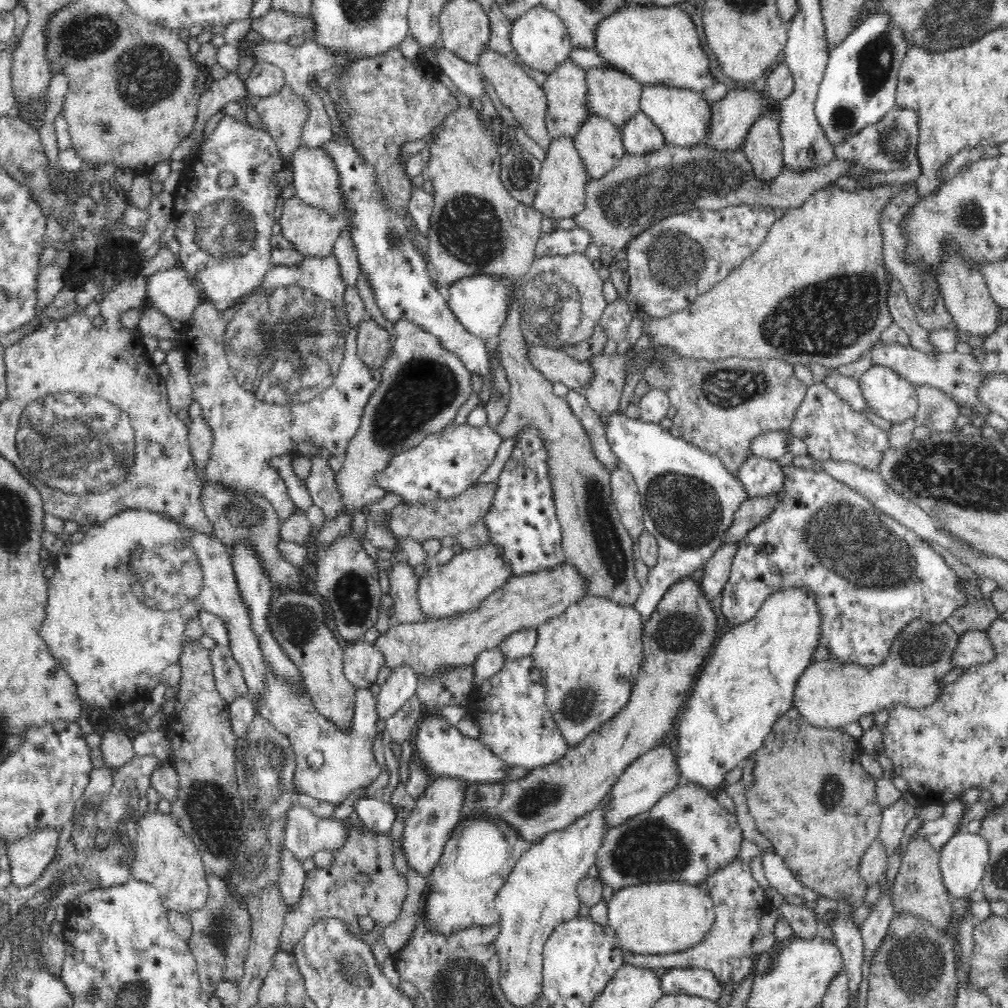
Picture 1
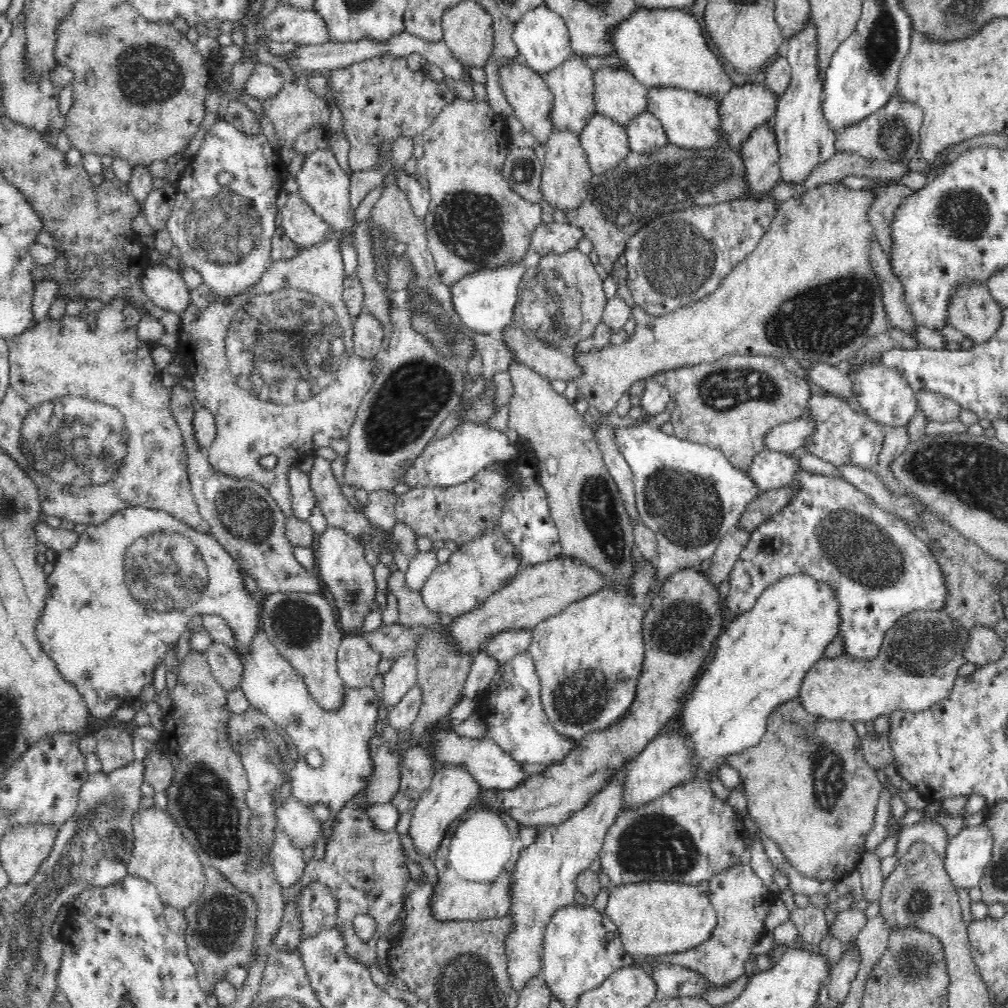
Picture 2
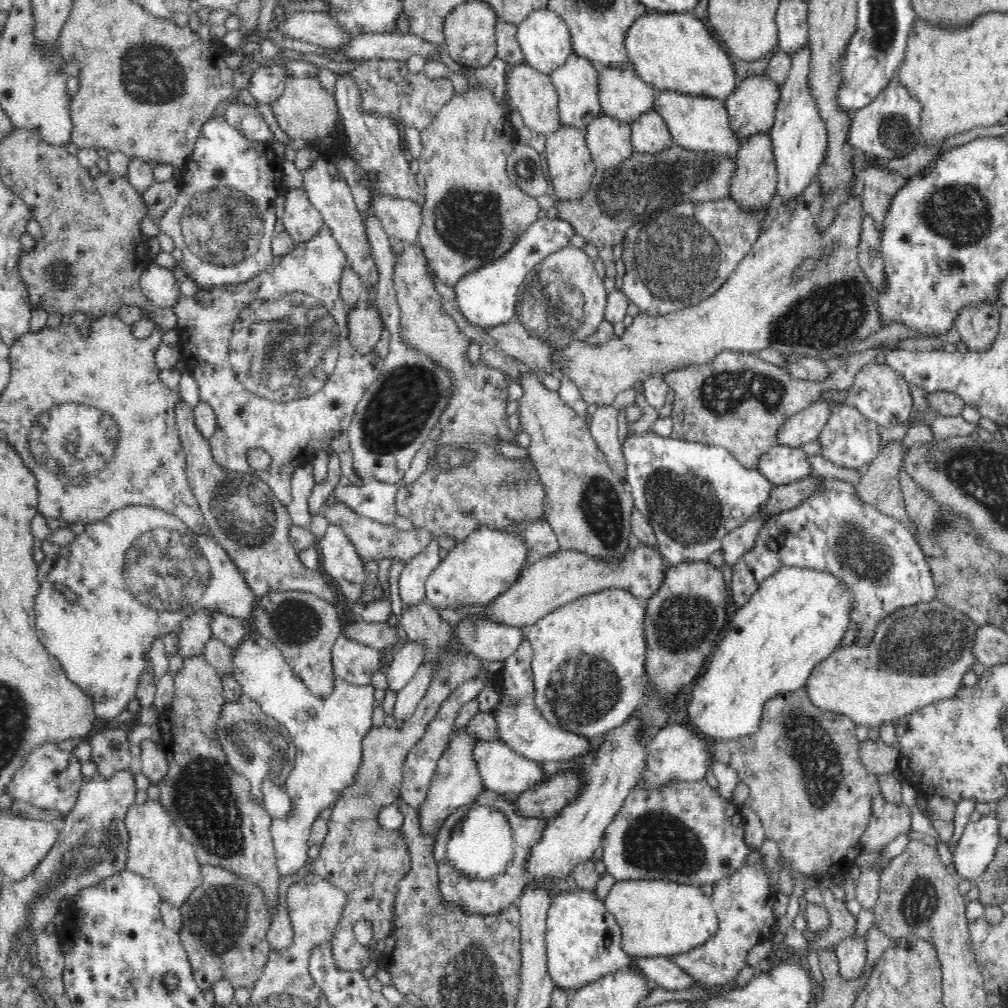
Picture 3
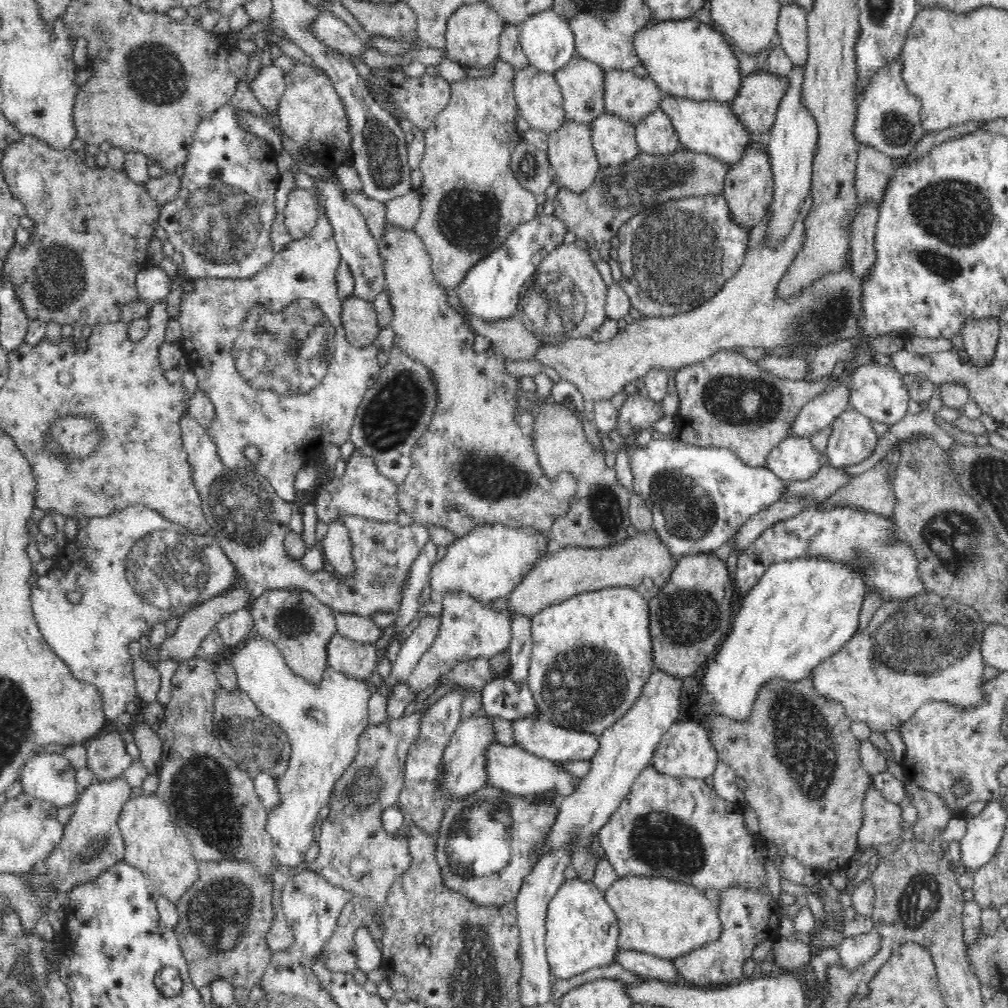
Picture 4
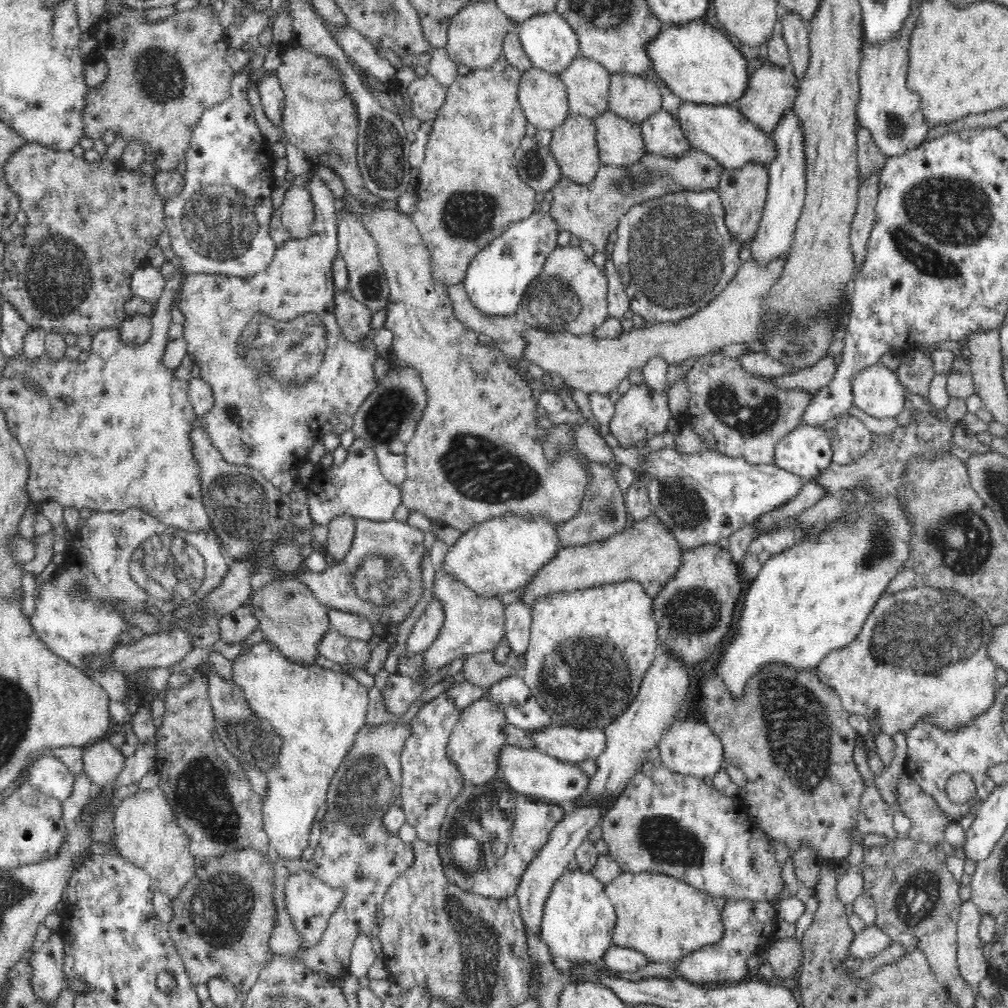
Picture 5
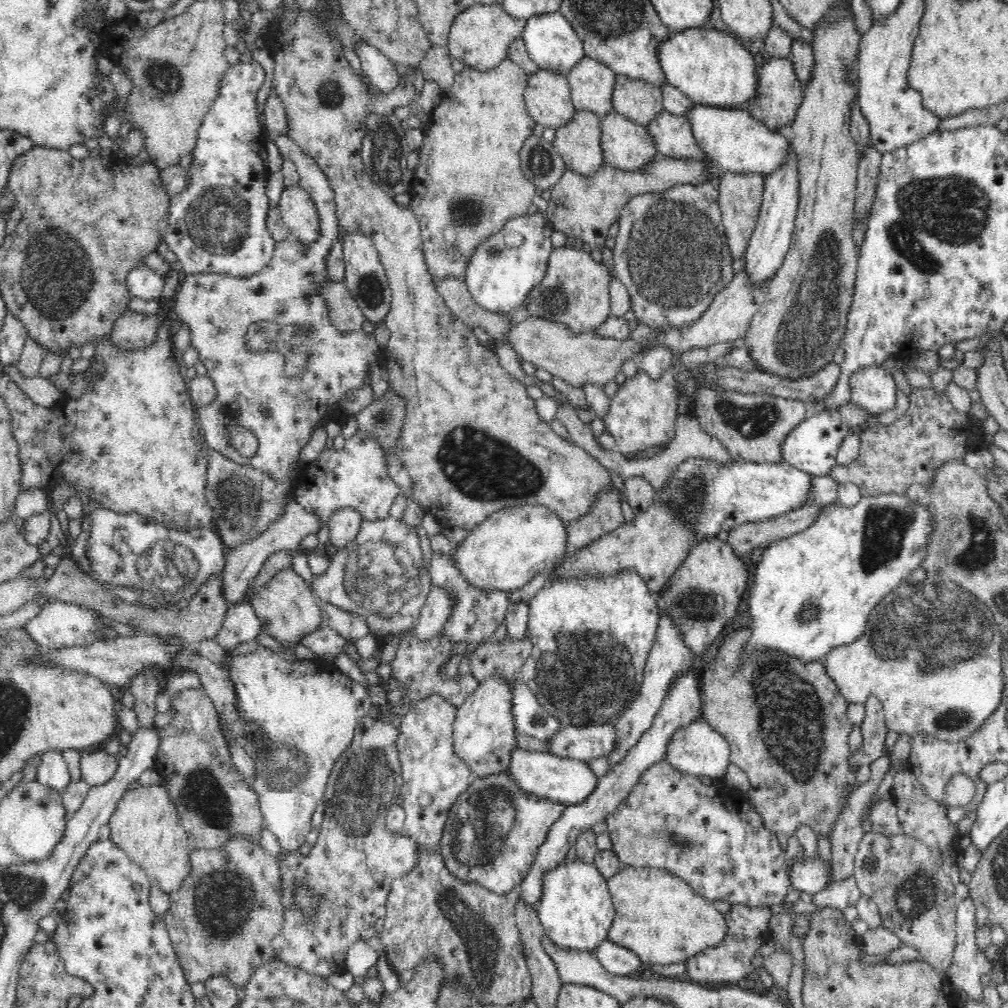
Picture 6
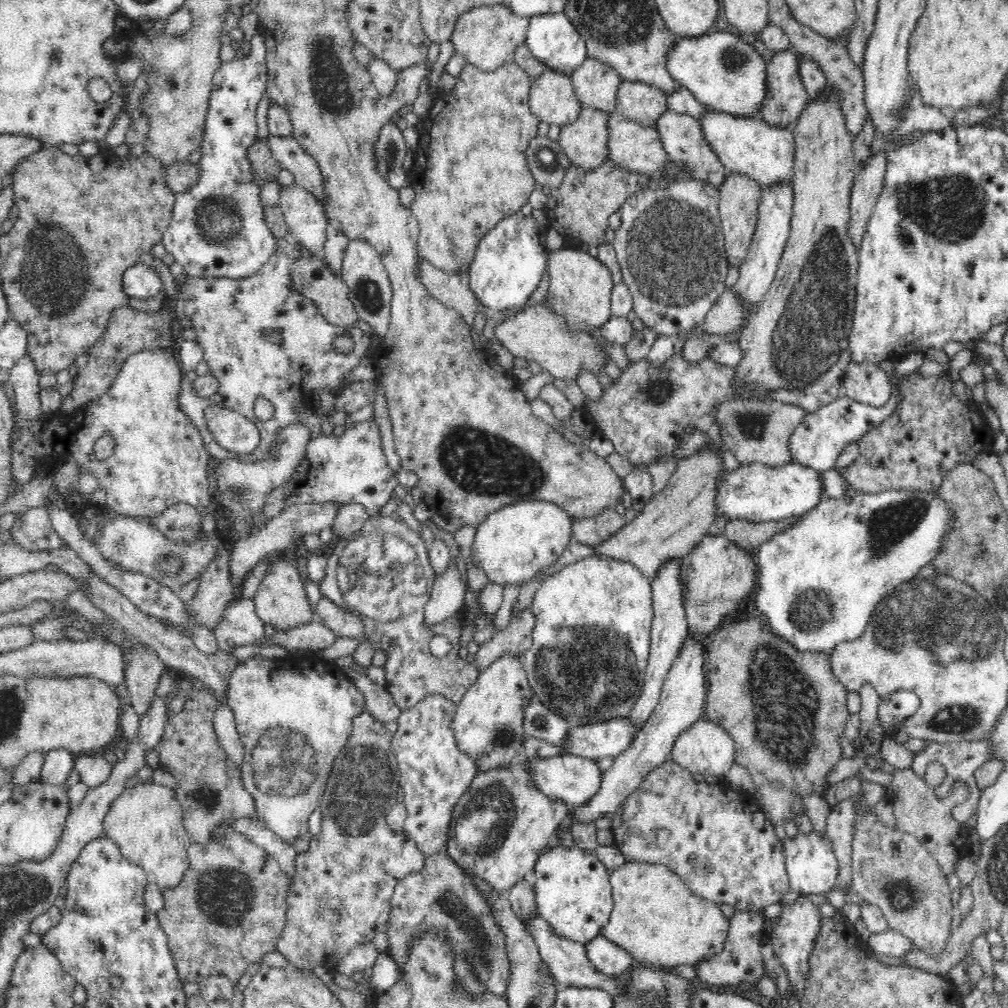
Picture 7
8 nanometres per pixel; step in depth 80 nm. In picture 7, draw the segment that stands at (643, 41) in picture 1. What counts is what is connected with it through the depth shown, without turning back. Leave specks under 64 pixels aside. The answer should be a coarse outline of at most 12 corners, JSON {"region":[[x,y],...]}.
{"region":[[739,36],[682,38],[672,79],[707,110],[758,117],[766,65]]}

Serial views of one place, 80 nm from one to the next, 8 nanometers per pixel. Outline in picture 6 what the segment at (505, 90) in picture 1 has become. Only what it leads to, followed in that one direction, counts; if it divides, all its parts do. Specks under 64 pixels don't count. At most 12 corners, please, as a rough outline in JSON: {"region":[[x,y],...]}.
{"region":[[529,74],[524,102],[553,129],[576,112],[564,75]]}

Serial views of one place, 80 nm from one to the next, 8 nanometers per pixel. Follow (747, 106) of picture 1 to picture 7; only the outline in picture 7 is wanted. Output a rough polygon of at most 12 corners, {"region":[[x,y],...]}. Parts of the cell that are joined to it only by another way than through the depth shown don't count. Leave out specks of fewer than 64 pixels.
{"region":[[774,54],[758,117],[791,127],[809,101],[799,54]]}

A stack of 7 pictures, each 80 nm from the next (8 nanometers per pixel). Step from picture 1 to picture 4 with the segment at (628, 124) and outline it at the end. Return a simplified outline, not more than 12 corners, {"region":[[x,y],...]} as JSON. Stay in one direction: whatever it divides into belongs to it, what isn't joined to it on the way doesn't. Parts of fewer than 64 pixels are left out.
{"region":[[660,108],[635,124],[640,152],[672,154],[683,148]]}

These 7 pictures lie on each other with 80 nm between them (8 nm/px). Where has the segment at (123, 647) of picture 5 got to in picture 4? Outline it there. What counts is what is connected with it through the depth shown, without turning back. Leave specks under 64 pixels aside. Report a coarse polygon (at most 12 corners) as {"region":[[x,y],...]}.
{"region":[[237,571],[224,594],[197,602],[178,630],[148,658],[196,658],[200,642],[225,614],[252,599]]}

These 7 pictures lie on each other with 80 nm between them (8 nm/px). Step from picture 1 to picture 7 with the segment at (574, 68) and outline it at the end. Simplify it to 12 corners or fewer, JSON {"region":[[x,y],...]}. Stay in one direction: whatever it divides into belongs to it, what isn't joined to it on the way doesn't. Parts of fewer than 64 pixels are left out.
{"region":[[587,58],[569,76],[582,107],[616,111],[623,82]]}

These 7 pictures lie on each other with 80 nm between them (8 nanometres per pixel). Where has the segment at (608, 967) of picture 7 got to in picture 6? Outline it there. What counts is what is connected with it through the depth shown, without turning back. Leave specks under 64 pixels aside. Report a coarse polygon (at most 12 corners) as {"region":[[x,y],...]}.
{"region":[[608,939],[593,954],[610,974],[644,967],[636,953]]}

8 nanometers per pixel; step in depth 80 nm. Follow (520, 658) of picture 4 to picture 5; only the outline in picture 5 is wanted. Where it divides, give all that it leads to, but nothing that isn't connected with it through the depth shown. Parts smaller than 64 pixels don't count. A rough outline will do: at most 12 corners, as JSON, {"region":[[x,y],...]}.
{"region":[[505,606],[505,636],[515,654],[530,644],[531,607]]}

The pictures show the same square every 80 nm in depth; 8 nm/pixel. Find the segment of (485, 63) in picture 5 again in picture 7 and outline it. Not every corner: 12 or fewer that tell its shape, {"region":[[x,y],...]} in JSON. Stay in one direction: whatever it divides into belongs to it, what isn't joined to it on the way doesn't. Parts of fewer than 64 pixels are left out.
{"region":[[506,3],[462,14],[454,52],[497,70],[526,42],[530,19]]}

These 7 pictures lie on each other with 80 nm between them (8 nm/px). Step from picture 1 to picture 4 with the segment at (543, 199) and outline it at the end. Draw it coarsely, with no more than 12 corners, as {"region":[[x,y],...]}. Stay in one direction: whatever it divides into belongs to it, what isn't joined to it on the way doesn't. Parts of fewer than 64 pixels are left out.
{"region":[[571,119],[548,134],[556,181],[584,191],[602,168],[591,127]]}

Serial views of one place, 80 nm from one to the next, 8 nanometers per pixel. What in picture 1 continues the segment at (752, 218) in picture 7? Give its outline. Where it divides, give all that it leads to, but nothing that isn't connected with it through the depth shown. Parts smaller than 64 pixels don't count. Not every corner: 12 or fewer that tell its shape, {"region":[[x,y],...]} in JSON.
{"region":[[762,113],[741,150],[756,180],[784,167],[780,123]]}

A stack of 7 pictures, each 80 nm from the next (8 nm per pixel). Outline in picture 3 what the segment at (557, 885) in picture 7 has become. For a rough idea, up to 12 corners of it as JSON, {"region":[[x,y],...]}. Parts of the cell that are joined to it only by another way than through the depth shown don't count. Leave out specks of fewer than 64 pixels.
{"region":[[594,892],[551,900],[548,975],[570,993],[631,968]]}

